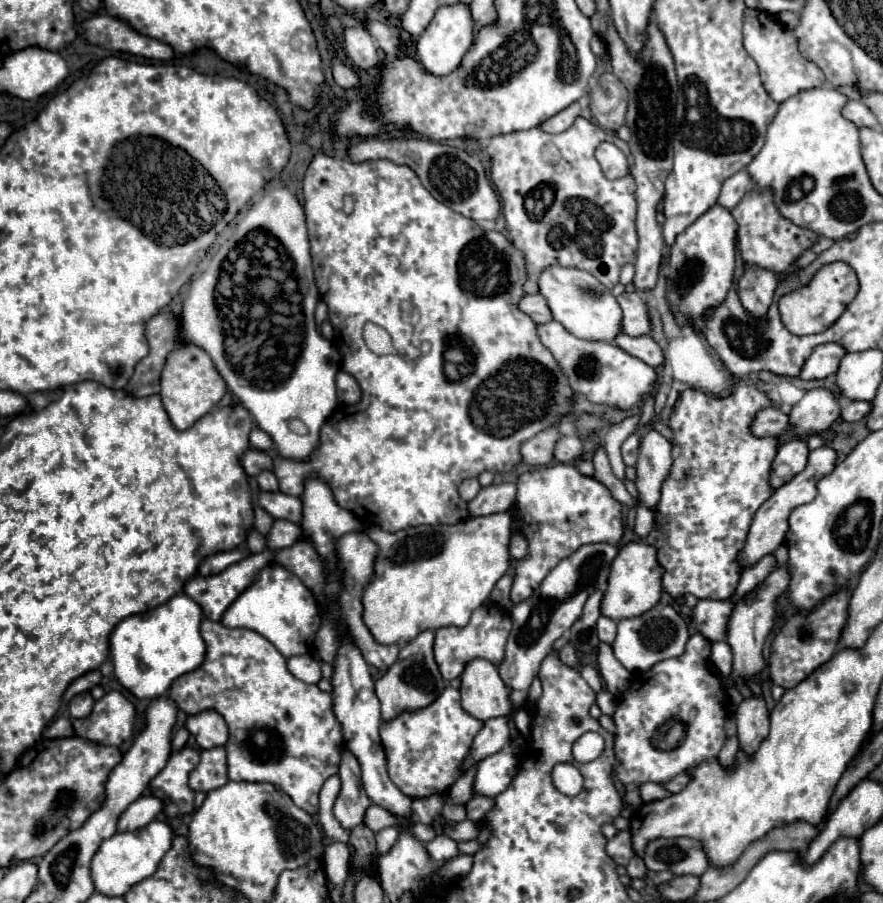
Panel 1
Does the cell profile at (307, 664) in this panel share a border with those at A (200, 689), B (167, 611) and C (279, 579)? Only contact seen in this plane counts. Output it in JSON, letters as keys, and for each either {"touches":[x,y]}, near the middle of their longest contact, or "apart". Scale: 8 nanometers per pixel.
{"A":{"touches":[297,677]},"B":"apart","C":{"touches":[299,654]}}

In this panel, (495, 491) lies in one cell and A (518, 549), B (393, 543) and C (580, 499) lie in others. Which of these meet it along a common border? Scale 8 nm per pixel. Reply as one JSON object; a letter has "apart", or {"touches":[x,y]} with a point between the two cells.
{"A":"apart","B":{"touches":[488,513]},"C":{"touches":[515,494]}}

